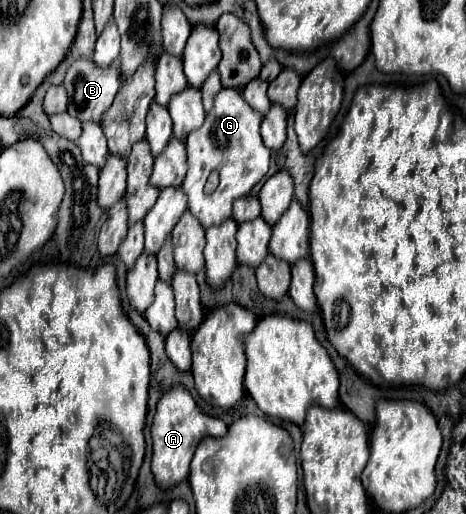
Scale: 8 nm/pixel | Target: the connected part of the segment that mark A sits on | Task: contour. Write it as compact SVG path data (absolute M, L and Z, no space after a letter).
M173 387L171 391L163 393L163 397L157 403L157 413L151 427L153 437L153 459L151 459L151 473L155 477L155 483L161 489L175 487L189 475L189 463L195 453L195 447L203 437L221 437L227 433L227 425L217 419L205 415L197 403L193 401L191 393L185 387Z

